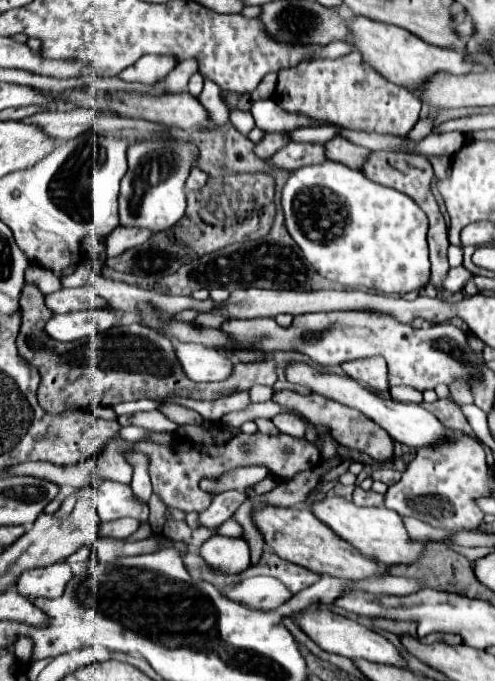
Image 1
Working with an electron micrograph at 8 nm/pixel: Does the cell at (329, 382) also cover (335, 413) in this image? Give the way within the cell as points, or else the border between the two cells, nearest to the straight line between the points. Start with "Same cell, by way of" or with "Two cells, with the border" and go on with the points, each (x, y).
Two cells, with the border (311, 393), (320, 394), (326, 399), (334, 400), (349, 408), (354, 408), (374, 422)

